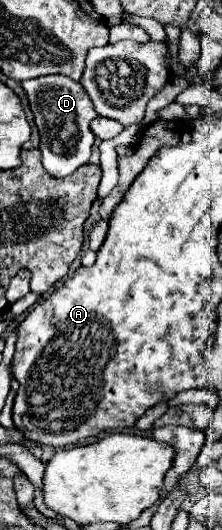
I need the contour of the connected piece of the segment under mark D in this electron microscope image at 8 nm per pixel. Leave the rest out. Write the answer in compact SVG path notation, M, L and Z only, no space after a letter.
M42 75L36 79L26 79L20 85L28 95L28 103L34 113L34 123L40 131L44 169L50 175L64 177L88 163L92 151L70 151L70 137L94 137L90 131L90 121L96 117L96 111L84 87L66 75Z

